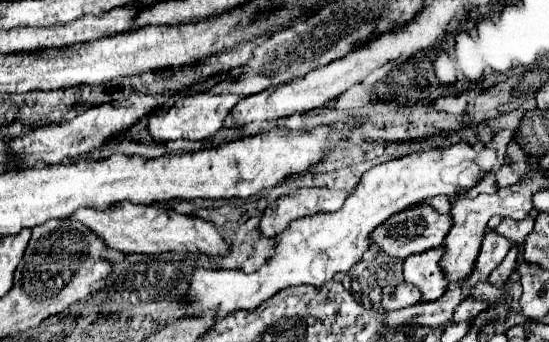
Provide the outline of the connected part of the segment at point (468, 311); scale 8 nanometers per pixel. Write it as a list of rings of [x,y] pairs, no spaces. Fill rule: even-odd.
[[[469,297],[456,308],[453,321],[471,322],[480,312],[485,310],[487,307],[488,305],[486,302],[480,302],[473,297]]]

